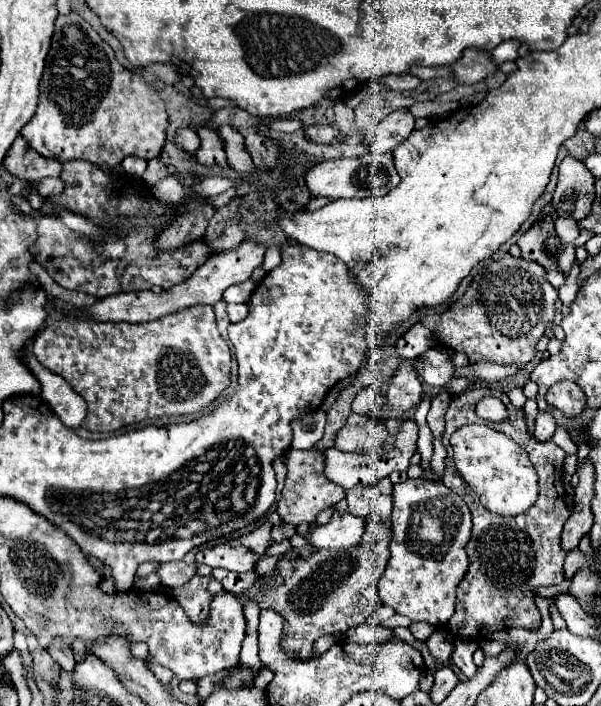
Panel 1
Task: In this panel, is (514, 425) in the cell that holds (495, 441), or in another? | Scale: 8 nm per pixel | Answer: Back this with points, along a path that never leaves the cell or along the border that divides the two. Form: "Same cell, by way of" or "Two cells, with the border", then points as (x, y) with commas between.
Two cells, with the border (539, 476), (536, 468), (533, 468), (528, 453), (495, 427)

